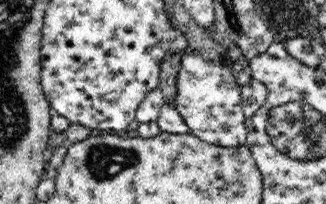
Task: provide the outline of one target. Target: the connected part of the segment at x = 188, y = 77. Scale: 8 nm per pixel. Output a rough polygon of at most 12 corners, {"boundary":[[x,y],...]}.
{"boundary":[[187,52],[175,107],[191,134],[246,145],[232,68]]}

